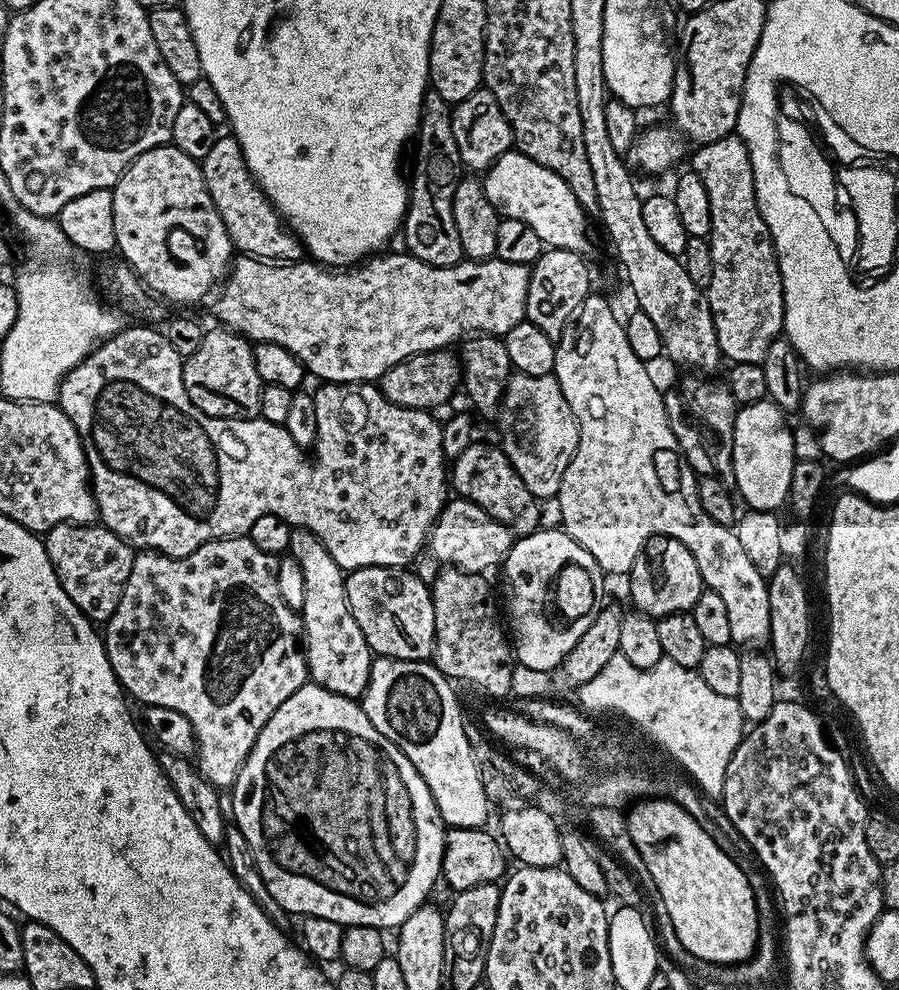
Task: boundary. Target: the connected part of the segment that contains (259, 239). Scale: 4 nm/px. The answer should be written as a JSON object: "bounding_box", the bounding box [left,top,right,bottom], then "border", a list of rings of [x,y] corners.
{"bounding_box":[200,135,301,262],"border":[[[217,135],[210,154],[206,154],[206,158],[200,164],[200,172],[204,175],[206,190],[226,226],[233,249],[237,253],[269,262],[295,262],[301,259],[300,237],[295,232],[286,230],[280,213],[252,177],[252,171],[248,169],[248,163],[235,136]]]}

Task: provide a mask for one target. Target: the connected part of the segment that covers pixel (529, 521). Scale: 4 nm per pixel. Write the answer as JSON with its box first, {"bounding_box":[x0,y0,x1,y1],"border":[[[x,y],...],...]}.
{"bounding_box":[450,442,541,537],"border":[[[473,442],[466,446],[462,453],[451,461],[450,488],[461,500],[469,500],[477,504],[490,518],[502,522],[517,537],[528,536],[541,527],[541,501],[530,494],[526,482],[518,478],[518,470],[510,462],[503,447],[492,444]]]}

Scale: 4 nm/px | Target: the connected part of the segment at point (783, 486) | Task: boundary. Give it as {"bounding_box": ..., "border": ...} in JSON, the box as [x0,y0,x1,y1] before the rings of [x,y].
{"bounding_box":[730,399,798,512],"border":[[[769,399],[743,405],[737,411],[730,437],[735,491],[751,510],[776,512],[780,507],[785,507],[790,490],[790,474],[798,459],[796,440],[792,437],[788,420],[785,412]]]}

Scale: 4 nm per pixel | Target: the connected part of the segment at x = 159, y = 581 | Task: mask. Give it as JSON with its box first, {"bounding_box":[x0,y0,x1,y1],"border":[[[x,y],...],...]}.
{"bounding_box":[102,534,310,790],"border":[[[244,534],[211,540],[198,546],[194,554],[185,556],[163,556],[161,552],[151,550],[137,551],[134,566],[130,570],[130,578],[126,578],[126,590],[122,594],[122,602],[118,602],[118,610],[114,610],[114,614],[106,621],[105,628],[108,629],[103,629],[102,632],[104,649],[110,658],[110,666],[118,678],[120,687],[133,701],[136,699],[140,706],[166,706],[169,710],[178,710],[178,714],[186,714],[186,718],[190,718],[190,726],[194,726],[196,735],[198,757],[200,756],[200,760],[198,759],[200,773],[217,790],[231,789],[238,770],[246,762],[262,726],[270,722],[274,710],[278,710],[278,706],[282,706],[282,702],[286,702],[290,694],[294,694],[310,680],[308,659],[304,656],[302,647],[304,622],[299,611],[286,606],[286,602],[282,602],[282,594],[278,594],[277,563],[277,557],[258,550],[258,546],[254,546],[254,542]]]}

